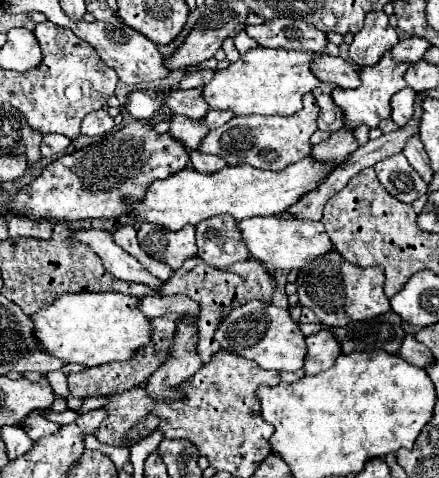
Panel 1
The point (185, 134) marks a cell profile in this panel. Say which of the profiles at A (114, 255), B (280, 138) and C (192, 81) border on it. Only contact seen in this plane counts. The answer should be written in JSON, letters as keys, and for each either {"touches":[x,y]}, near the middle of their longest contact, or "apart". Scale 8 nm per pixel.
{"A":"apart","B":{"touches":[201,140]},"C":"apart"}

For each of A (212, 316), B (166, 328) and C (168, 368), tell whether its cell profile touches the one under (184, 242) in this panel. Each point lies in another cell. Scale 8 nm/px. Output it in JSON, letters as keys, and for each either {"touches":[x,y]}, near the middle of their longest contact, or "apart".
{"A":{"touches":[183,262]},"B":"apart","C":"apart"}

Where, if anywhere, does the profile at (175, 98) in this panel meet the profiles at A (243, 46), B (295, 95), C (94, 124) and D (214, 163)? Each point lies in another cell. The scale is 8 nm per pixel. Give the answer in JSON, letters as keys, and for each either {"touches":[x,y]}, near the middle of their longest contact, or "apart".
{"A":"apart","B":{"touches":[204,99]},"C":"apart","D":"apart"}

